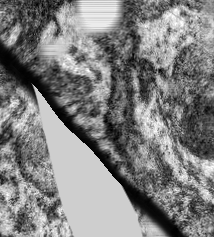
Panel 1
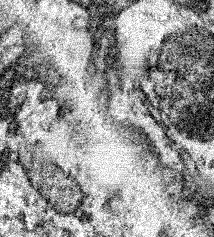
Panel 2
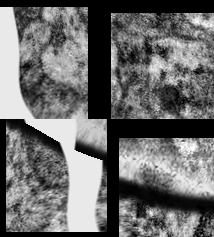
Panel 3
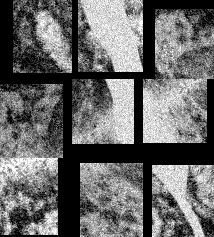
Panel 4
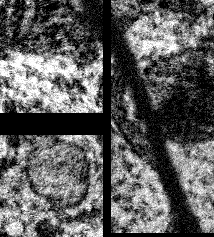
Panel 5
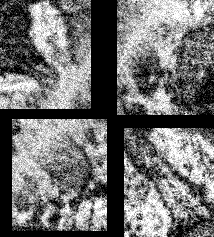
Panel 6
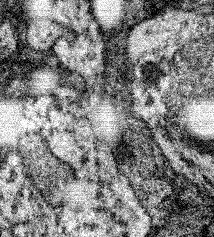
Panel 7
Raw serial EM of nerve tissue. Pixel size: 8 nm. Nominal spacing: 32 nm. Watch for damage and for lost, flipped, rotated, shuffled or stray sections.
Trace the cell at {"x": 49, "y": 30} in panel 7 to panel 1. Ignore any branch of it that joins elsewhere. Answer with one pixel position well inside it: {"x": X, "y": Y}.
{"x": 46, "y": 36}

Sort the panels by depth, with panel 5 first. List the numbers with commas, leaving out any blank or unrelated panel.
5, 4, 6, 1, 2, 7, 3

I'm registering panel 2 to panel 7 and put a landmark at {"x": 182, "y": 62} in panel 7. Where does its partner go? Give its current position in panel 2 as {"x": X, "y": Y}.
{"x": 172, "y": 55}

